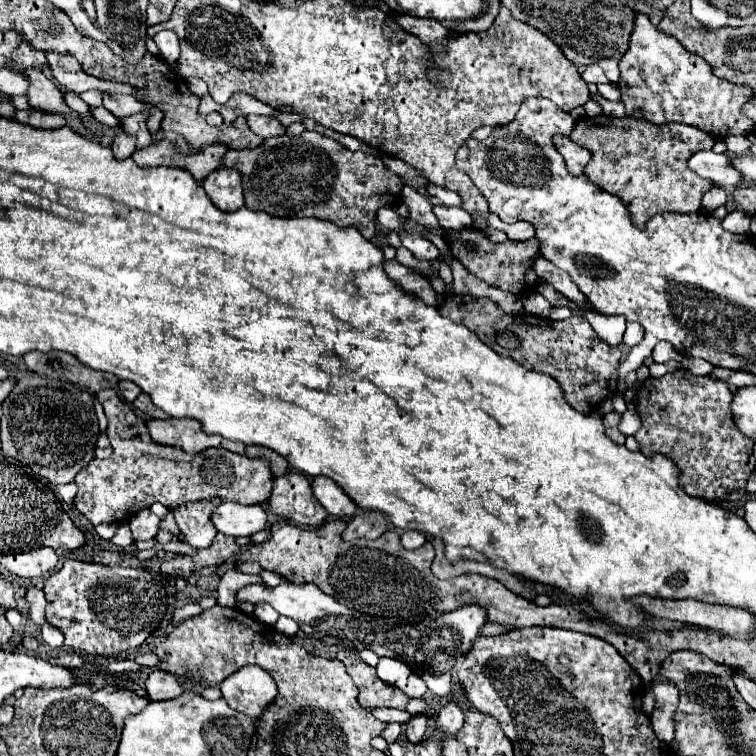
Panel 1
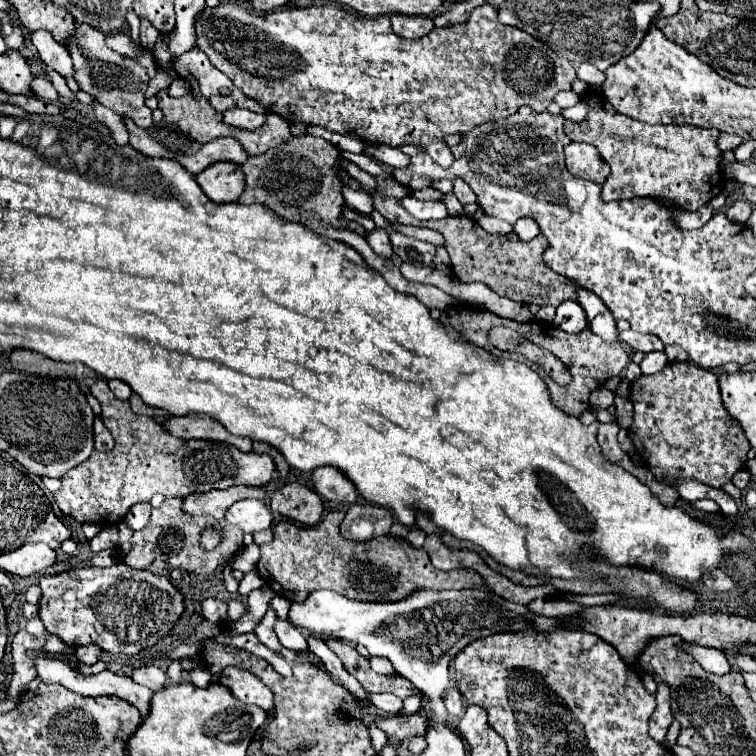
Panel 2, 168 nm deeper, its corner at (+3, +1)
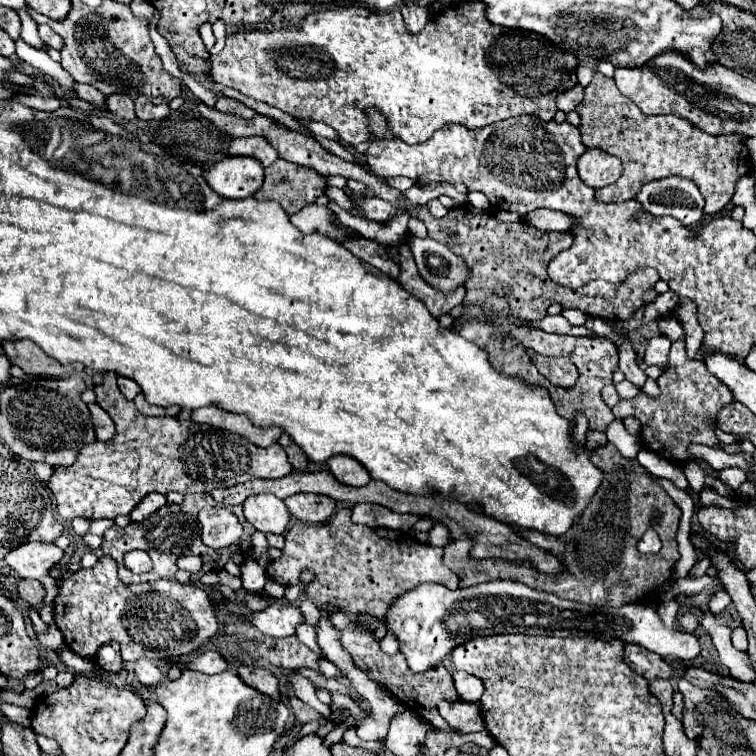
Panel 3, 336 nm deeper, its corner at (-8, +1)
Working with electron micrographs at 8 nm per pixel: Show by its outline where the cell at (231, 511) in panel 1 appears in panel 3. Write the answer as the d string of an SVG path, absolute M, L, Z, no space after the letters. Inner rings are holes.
M252 495L244 501L244 517L262 533L284 533L292 515L276 495Z

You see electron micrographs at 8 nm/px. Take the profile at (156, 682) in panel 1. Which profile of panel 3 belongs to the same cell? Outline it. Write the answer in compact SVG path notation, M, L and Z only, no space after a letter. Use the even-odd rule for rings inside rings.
M148 659L136 661L134 671L136 671L136 677L140 679L142 685L158 685L164 679L164 673L152 661L148 661Z

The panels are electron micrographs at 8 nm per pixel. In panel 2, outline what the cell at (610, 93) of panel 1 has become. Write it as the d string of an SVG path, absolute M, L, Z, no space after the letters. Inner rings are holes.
M579 101L575 107L569 107L569 109L563 109L563 117L565 119L571 119L571 121L583 121L587 117L587 113L591 111L591 107L585 103L585 101Z

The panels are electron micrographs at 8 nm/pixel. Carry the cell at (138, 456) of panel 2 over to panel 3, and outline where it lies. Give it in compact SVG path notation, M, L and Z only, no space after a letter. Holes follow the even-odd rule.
M106 373L104 381L94 387L96 403L110 415L114 421L116 433L114 439L100 443L94 441L90 445L84 445L78 453L76 463L70 467L54 467L54 473L48 481L48 489L52 489L52 495L56 499L56 513L64 521L72 521L74 517L84 519L114 519L118 515L128 515L140 501L140 497L158 491L158 493L170 493L178 491L182 495L188 493L210 493L218 487L232 487L238 483L246 483L252 479L278 479L292 471L292 465L288 463L286 451L274 443L270 447L258 447L246 437L226 431L226 429L214 429L210 425L200 425L188 419L176 419L176 417L146 417L142 415L134 401L128 401L118 385L116 385L116 373Z

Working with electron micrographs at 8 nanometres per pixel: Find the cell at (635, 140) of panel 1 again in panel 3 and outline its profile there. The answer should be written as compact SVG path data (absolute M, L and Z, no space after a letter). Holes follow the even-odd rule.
M594 73L594 79L586 85L584 101L576 107L582 117L580 135L586 147L600 147L606 153L618 157L624 165L622 177L596 191L596 199L602 203L620 203L632 199L640 185L668 175L682 175L694 179L700 193L704 195L704 213L712 215L724 209L732 199L736 181L750 173L750 157L746 147L746 137L740 133L730 135L708 135L696 129L688 119L668 113L668 115L644 115L628 97L618 93L614 79Z

